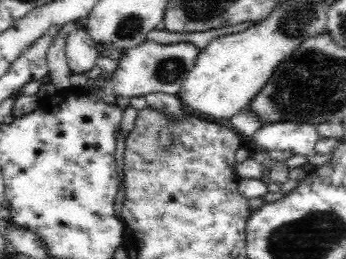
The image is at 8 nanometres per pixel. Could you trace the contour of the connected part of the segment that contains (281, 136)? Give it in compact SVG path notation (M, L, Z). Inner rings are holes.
M291 121L271 123L259 129L254 138L262 151L279 150L303 155L314 167L322 167L329 161L330 153L320 155L315 152L320 136L317 126L311 124Z

